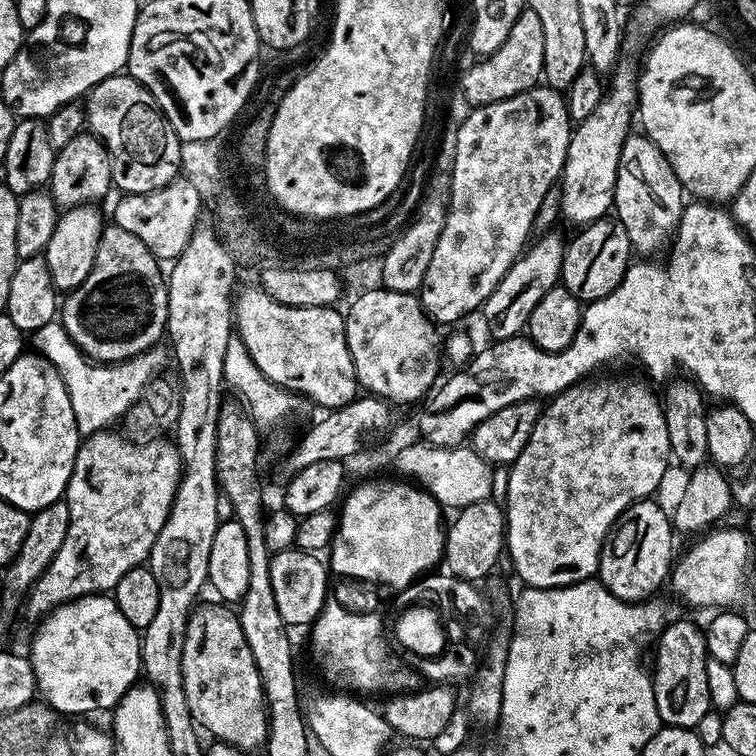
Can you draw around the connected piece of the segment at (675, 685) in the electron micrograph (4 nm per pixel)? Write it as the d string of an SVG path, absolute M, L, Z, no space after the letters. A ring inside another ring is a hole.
M677 618L665 625L655 644L652 685L655 687L655 705L658 706L660 721L669 727L695 729L712 708L705 670L708 655L704 631L688 620Z

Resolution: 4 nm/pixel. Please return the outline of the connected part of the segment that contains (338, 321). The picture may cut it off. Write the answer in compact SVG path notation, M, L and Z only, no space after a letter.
M263 287L248 288L237 295L234 300L234 332L246 346L254 366L270 378L278 386L289 392L303 396L309 401L321 404L324 410L341 408L350 401L357 399L358 383L351 352L347 348L347 334L344 329L345 313L335 312L335 307L327 308L295 308L286 306L265 294Z

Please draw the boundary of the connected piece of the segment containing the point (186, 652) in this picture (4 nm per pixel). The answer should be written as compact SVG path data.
M201 603L188 617L182 646L186 706L190 706L192 719L205 733L208 731L217 741L232 744L241 753L248 754L255 748L263 749L268 742L264 687L258 678L258 666L254 666L254 654L250 654L250 646L246 646L239 615L231 607L215 603Z

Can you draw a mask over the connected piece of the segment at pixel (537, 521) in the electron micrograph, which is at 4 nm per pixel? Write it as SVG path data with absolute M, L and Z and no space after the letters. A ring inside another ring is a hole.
M643 379L640 380L600 380L597 384L581 382L551 397L534 426L534 434L530 434L530 442L526 442L522 454L518 454L516 461L507 469L508 485L504 488L504 500L502 499L506 556L512 559L513 570L525 580L523 583L527 587L565 588L583 580L593 579L600 566L600 551L604 545L604 539L608 537L608 531L612 529L616 519L637 500L651 497L652 491L663 482L664 475L668 472L672 451L670 450L670 438L666 434L666 418L662 400L657 393L655 396L647 388L649 385Z

